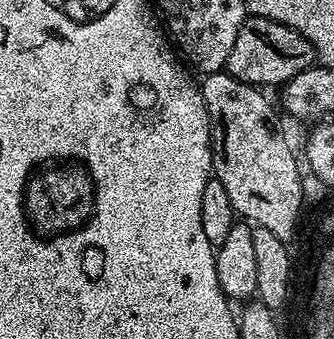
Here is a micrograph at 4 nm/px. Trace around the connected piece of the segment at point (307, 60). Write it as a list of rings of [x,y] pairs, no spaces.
[[[249,16],[239,32],[234,51],[227,57],[224,69],[232,77],[248,85],[282,87],[316,62],[316,48],[300,32],[276,20]]]

